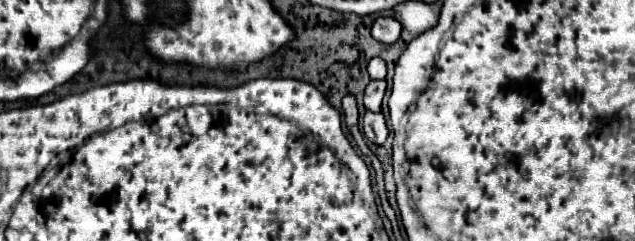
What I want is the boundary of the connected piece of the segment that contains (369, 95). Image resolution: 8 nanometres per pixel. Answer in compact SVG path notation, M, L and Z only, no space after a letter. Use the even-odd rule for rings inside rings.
M370 80L364 92L364 106L372 112L380 112L384 92L386 92L386 80Z

